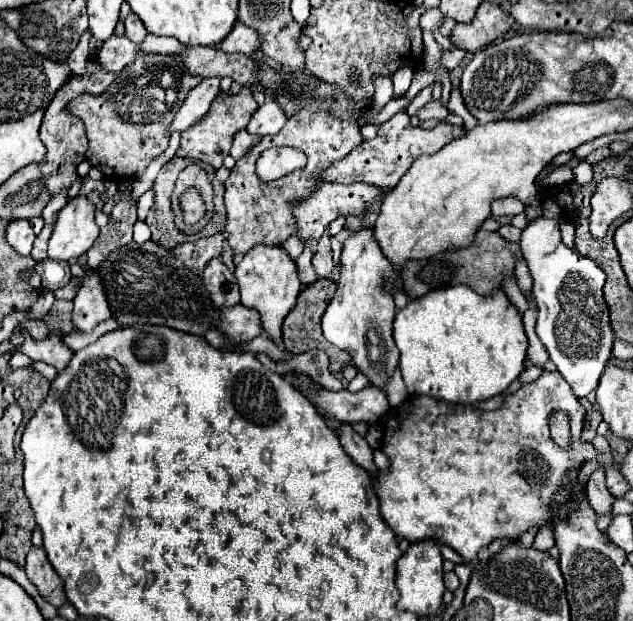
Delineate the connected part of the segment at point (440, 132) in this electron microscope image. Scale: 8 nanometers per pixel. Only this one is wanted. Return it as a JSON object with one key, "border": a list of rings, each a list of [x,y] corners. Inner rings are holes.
{"border":[[[405,111],[393,115],[387,123],[381,123],[377,129],[377,137],[363,141],[361,145],[357,145],[345,159],[339,159],[335,163],[331,163],[331,167],[327,171],[323,171],[317,179],[319,181],[335,181],[335,183],[369,183],[375,187],[385,187],[385,189],[393,189],[401,175],[397,173],[405,173],[413,159],[417,159],[419,155],[425,153],[435,153],[441,147],[445,147],[449,141],[459,139],[465,133],[463,127],[457,125],[447,125],[447,123],[439,123],[433,129],[421,129],[421,127],[413,127],[409,123],[409,115]]]}

